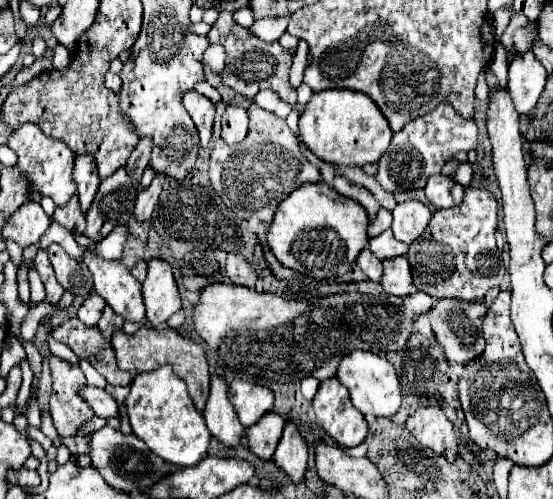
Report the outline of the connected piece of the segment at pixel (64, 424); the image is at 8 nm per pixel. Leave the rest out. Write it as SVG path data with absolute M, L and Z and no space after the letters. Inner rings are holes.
M50 356L52 372L52 396L50 396L50 414L60 436L74 436L88 418L94 416L90 406L78 396L80 386L86 384L86 378L78 366L72 366L56 356Z

